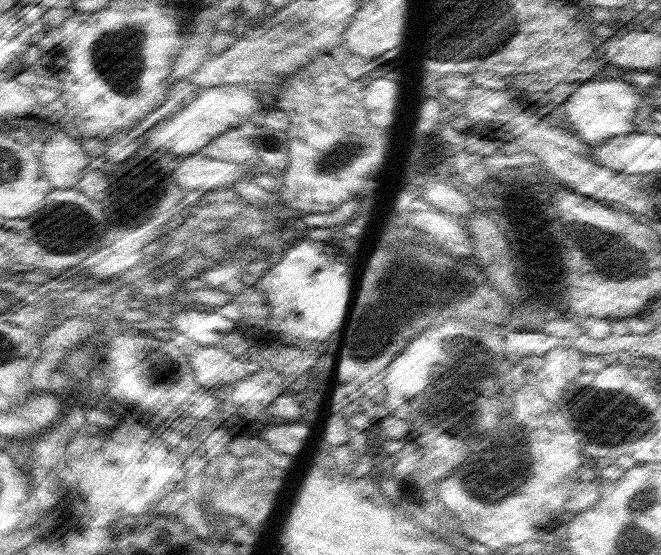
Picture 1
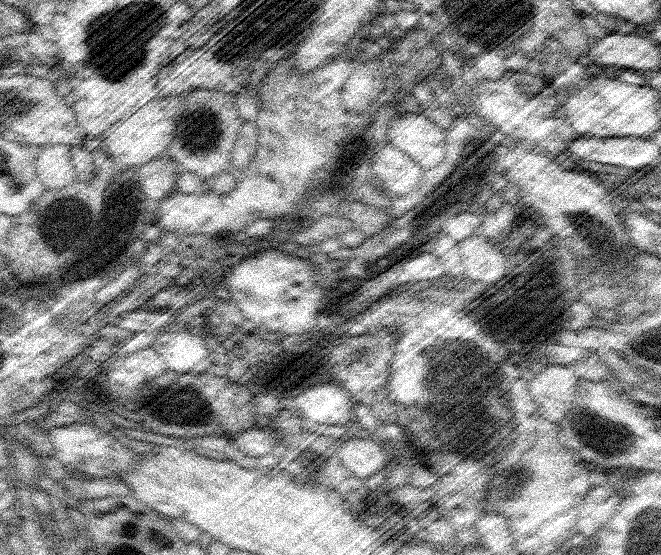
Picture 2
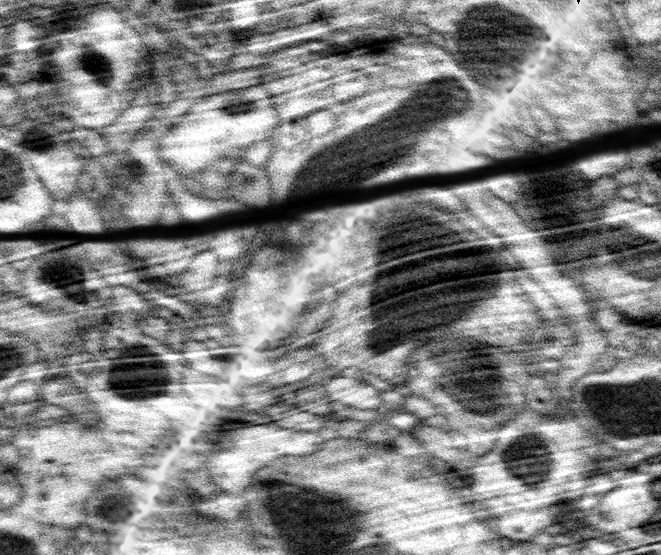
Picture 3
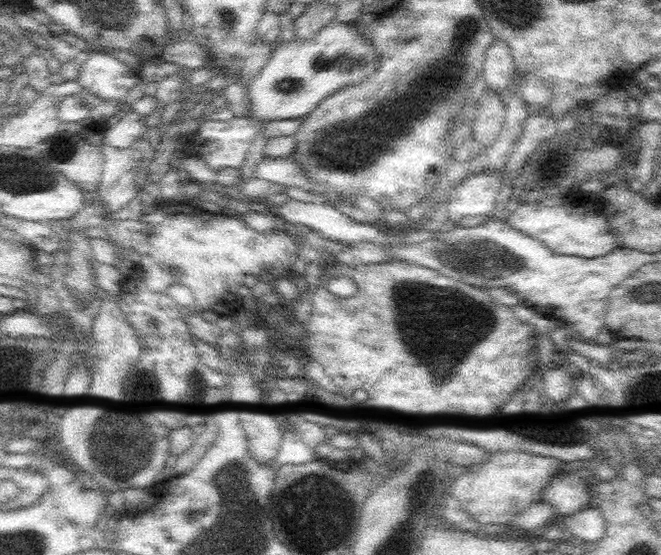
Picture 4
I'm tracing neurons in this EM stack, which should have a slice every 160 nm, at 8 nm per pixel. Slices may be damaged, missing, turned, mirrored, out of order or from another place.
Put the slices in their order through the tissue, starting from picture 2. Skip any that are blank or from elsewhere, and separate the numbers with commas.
2, 1, 3, 4

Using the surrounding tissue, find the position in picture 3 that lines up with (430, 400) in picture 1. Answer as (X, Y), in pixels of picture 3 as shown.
(447, 388)

